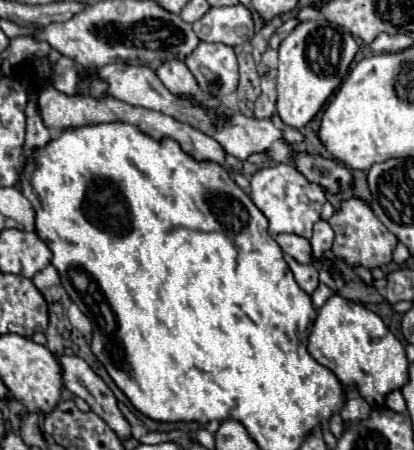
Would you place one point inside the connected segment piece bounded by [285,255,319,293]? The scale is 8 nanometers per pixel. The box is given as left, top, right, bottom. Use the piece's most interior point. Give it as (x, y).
(307, 276)

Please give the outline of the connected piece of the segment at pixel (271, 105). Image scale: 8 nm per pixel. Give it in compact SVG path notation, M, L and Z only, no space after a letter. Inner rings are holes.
M261 95L255 101L255 117L257 119L269 119L275 113L275 101L269 99L267 95Z

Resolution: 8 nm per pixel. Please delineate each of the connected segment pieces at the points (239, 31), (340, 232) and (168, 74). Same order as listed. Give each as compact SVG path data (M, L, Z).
M237 3L229 7L211 7L201 19L193 23L193 31L201 41L235 47L253 37L255 25L251 11Z
M349 199L341 205L341 211L337 211L331 219L329 225L335 231L335 243L333 243L333 255L337 259L343 259L347 265L365 265L369 269L381 267L391 261L393 249L397 245L397 237L379 223L375 213L359 199Z
M171 59L171 61L163 63L157 69L157 77L161 79L161 83L171 93L191 93L191 95L197 95L199 93L199 87L195 83L195 77L187 69L187 65L183 61L179 61L179 59Z

